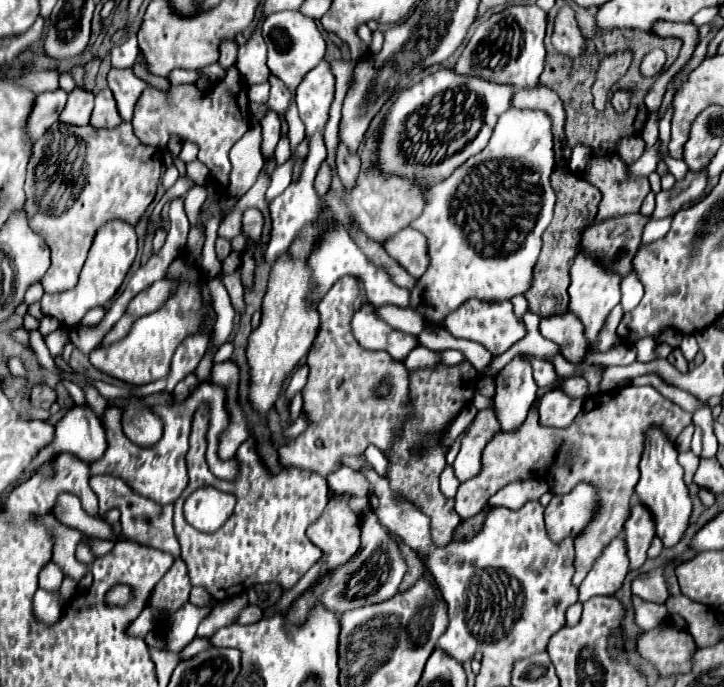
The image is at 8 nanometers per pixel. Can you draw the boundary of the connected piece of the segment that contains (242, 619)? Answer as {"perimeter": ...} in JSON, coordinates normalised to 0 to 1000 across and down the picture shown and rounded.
{"perimeter":[[[340,882],[331,888],[326,908],[348,908],[348,905],[359,902],[359,897],[362,897],[362,888],[356,882]]]}

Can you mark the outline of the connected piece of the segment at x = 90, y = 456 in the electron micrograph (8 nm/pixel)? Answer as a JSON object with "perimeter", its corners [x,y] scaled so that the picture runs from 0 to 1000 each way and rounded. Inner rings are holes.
{"perimeter":[[[102,591],[102,594],[97,594],[97,600],[94,600],[94,603],[91,603],[91,606],[88,606],[80,617],[77,617],[75,640],[72,640],[64,652],[58,652],[58,655],[55,655],[55,664],[50,664],[50,670],[47,670],[47,672],[44,672],[44,675],[33,684],[33,693],[28,693],[28,696],[22,699],[22,705],[19,705],[19,707],[25,707],[25,705],[30,705],[33,699],[44,696],[61,672],[72,670],[72,667],[75,667],[75,664],[80,664],[80,661],[94,658],[94,661],[102,661],[105,667],[116,670],[119,675],[127,675],[127,672],[133,672],[133,670],[138,670],[138,667],[144,664],[146,652],[149,652],[146,629],[144,629],[144,623],[138,620],[138,611],[133,608],[133,603],[130,603],[122,591]]]}

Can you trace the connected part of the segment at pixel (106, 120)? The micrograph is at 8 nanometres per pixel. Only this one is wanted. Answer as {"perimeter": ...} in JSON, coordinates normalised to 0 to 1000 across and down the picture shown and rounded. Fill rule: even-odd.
{"perimeter":[[[141,131],[133,140],[133,154],[130,154],[124,180],[130,186],[160,186],[160,183],[166,183],[166,178],[169,178],[169,172],[166,172],[166,166],[160,160],[160,148],[157,148],[155,134]]]}

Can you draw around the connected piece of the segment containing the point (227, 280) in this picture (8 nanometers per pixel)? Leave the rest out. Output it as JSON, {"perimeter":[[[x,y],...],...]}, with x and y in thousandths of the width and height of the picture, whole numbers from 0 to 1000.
{"perimeter":[[[304,393],[298,402],[307,405],[307,413],[309,413],[312,422],[315,422],[315,431],[318,431],[318,437],[320,437],[323,451],[326,451],[326,454],[337,454],[337,419],[334,419],[329,393],[320,396],[320,399],[312,399],[309,393]]]}

